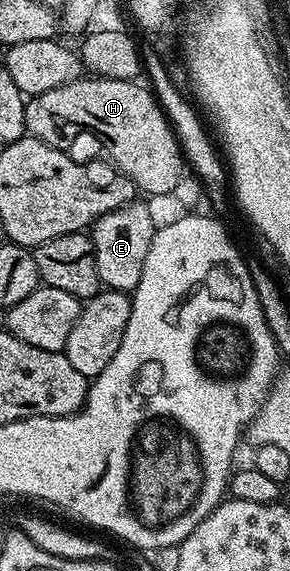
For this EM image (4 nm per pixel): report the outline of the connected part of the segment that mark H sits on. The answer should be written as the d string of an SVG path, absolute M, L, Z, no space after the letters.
M80 77L74 79L72 83L61 85L57 89L49 89L49 93L41 93L40 95L32 95L27 99L27 108L25 109L25 125L27 126L27 135L33 139L40 139L50 145L50 147L66 148L66 143L71 143L78 137L82 131L88 131L91 135L96 135L103 142L103 147L107 150L107 155L116 163L118 174L123 175L127 179L135 182L136 188L140 192L143 191L147 195L171 195L179 180L185 175L185 160L183 152L179 149L179 140L175 137L175 132L171 129L171 124L167 121L167 116L163 114L162 107L159 106L159 100L146 86L142 87L142 82L132 81L130 79L101 79L98 77Z

